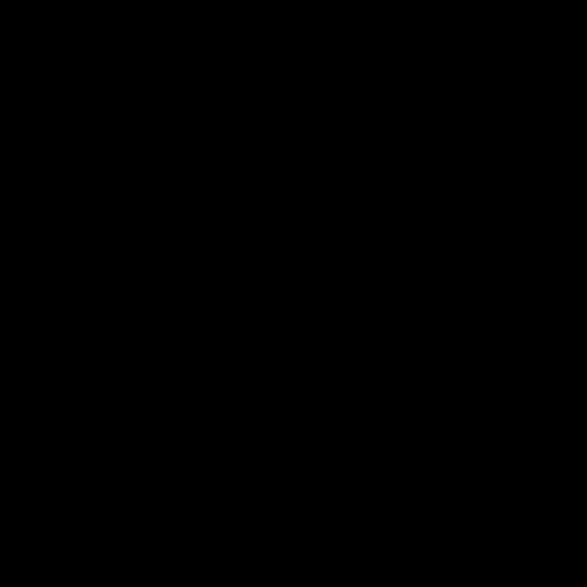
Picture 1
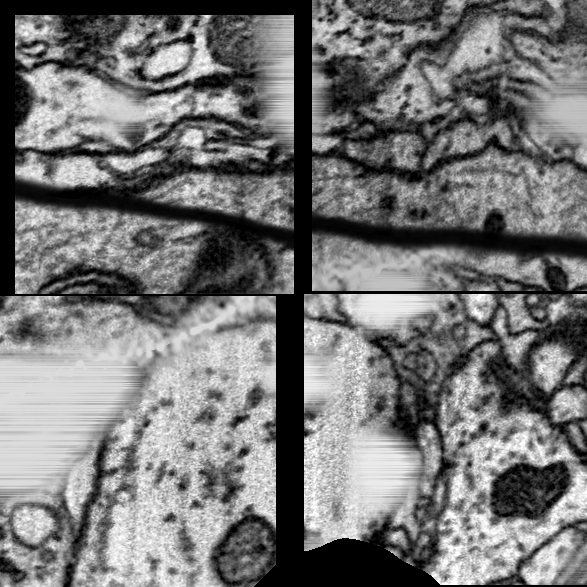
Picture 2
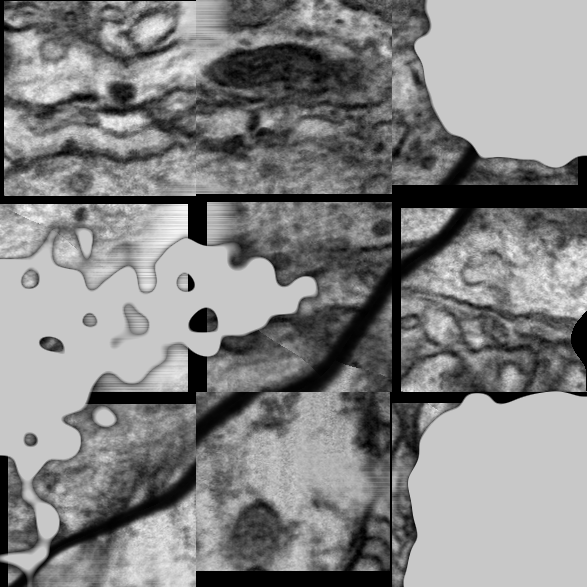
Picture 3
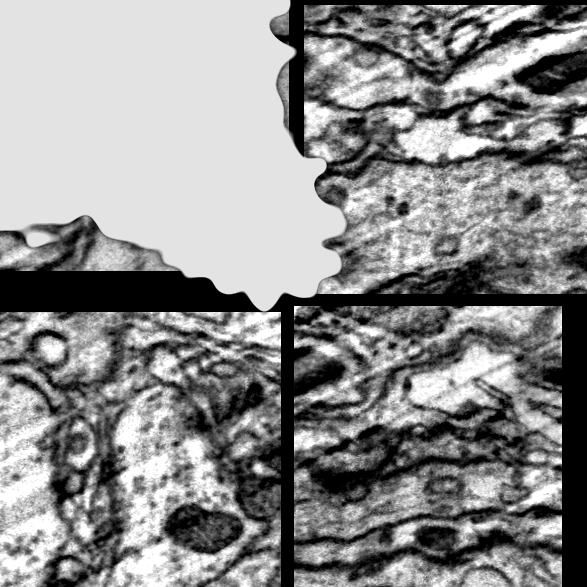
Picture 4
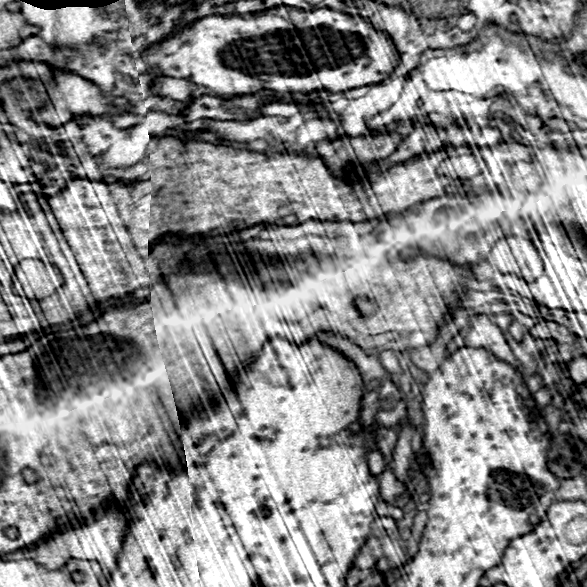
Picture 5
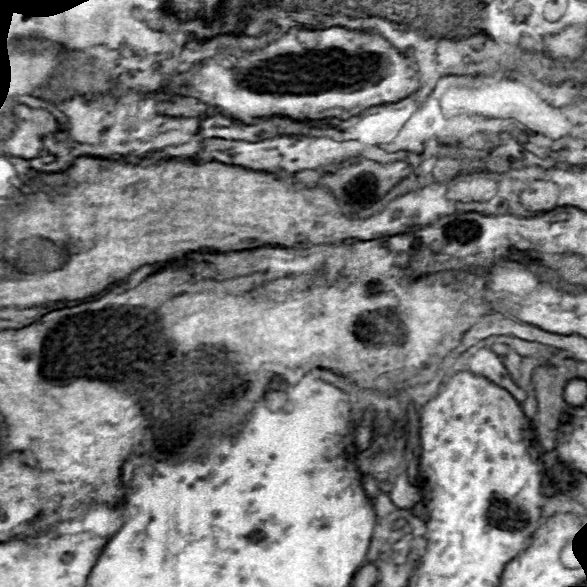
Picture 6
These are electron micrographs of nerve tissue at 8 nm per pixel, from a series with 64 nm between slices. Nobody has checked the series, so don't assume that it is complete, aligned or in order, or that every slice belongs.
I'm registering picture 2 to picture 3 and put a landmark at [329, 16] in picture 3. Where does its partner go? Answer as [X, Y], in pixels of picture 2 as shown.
[342, 29]

